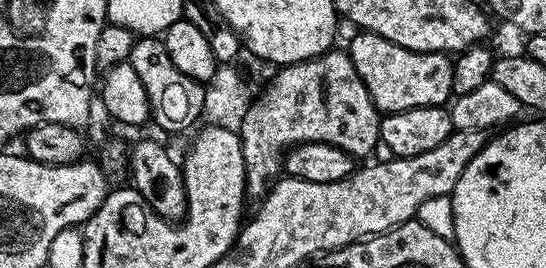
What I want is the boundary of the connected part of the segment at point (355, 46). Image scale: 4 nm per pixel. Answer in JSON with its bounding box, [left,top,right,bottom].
[347,30,453,115]

